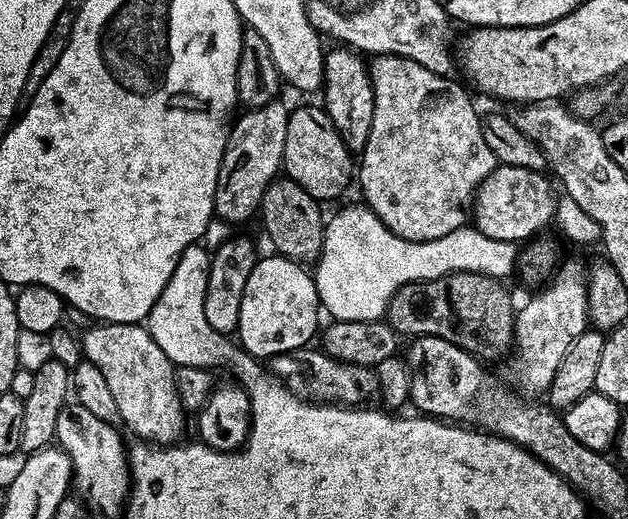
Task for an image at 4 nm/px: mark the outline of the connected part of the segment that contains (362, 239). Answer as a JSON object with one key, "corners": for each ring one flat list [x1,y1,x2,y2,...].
{"corners":[[360,207,341,208,333,217,328,217,321,257,315,265,317,299,320,307,330,312,333,320,380,320,393,295,405,284,438,280,449,272,478,272,484,276,506,278,505,276,512,274,516,264,518,267,517,244,487,238,487,234,483,234,476,226,456,228,451,234,438,240,405,240,394,234,370,208]]}

